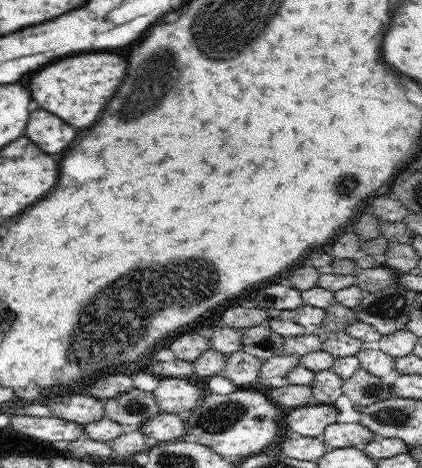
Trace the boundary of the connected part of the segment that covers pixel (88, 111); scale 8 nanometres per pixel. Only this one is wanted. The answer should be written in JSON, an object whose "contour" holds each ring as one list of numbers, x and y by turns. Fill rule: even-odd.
{"contour":[[91,53,91,55,69,57,59,63,47,65,31,79,29,87,33,99,45,111,55,111,73,127,89,127,97,121,101,107,113,97,117,87,123,83,125,73,127,73,127,61,123,57,111,53]]}

